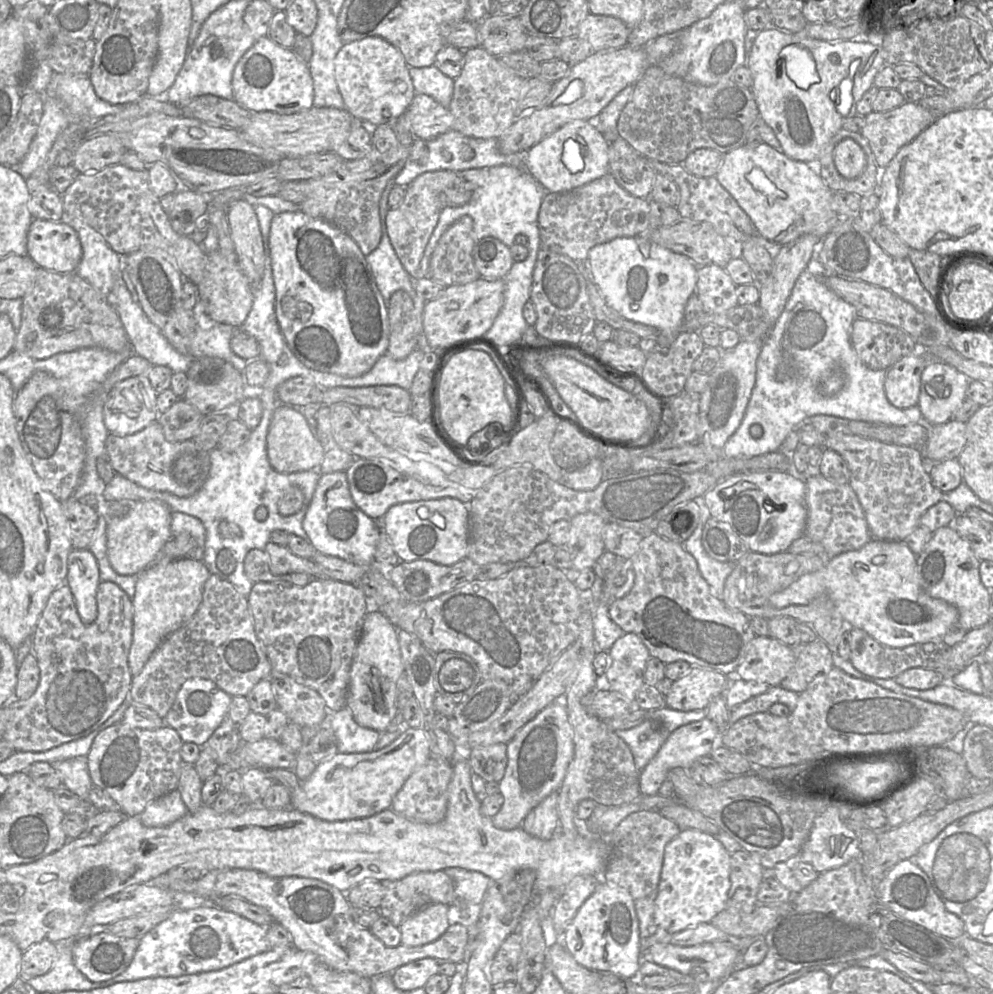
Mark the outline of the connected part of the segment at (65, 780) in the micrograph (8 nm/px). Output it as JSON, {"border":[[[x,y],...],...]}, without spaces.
{"border":[[[87,756],[70,758],[49,764],[59,774],[63,787],[81,799],[88,800],[93,783],[88,772]]]}

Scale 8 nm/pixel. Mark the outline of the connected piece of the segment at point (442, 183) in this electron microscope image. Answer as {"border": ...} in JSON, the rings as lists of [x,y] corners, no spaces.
{"border":[[[438,170],[419,175],[406,188],[402,203],[389,209],[386,216],[386,228],[390,242],[402,266],[412,279],[418,278],[418,271],[426,245],[438,223],[443,210],[440,195],[447,189],[453,189],[457,173],[450,170]]]}

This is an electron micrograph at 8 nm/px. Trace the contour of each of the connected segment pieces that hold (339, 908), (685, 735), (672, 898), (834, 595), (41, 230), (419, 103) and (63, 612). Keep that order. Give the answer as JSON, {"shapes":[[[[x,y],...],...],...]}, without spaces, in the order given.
{"shapes":[[[[221,869],[205,872],[193,881],[170,880],[167,874],[162,874],[147,884],[167,888],[177,895],[192,894],[203,898],[231,895],[243,898],[265,908],[290,933],[295,948],[314,953],[321,963],[333,970],[369,978],[392,973],[398,967],[422,958],[459,964],[468,943],[468,928],[455,923],[449,925],[437,940],[422,946],[385,946],[370,929],[355,923],[345,893],[317,879],[296,876],[273,878],[255,870]]],[[[707,717],[674,730],[661,746],[658,753],[640,771],[641,796],[657,795],[660,786],[667,779],[667,775],[671,769],[677,767],[688,769],[693,766],[698,758],[709,756],[715,745],[718,744],[719,737],[719,728]]],[[[685,829],[665,847],[655,900],[654,921],[662,933],[674,934],[711,920],[727,908],[731,887],[731,854],[716,836],[698,829]]],[[[871,539],[858,550],[827,559],[822,569],[803,575],[786,589],[772,594],[769,603],[778,609],[805,605],[822,593],[830,596],[848,627],[860,628],[876,641],[893,648],[941,640],[956,628],[958,620],[958,610],[954,605],[933,598],[925,591],[917,570],[917,556],[904,541]]],[[[33,219],[27,235],[27,255],[45,270],[75,273],[82,258],[82,246],[77,232],[64,219],[58,222]]],[[[470,48],[464,51],[463,69],[454,79],[449,106],[444,107],[432,97],[416,93],[404,115],[415,137],[422,140],[434,139],[448,131],[458,131],[477,139],[498,139],[514,122],[514,112],[525,92],[527,80],[504,66],[498,57],[484,48]]],[[[100,580],[97,590],[97,605],[98,615],[91,624],[84,623],[76,609],[74,596],[68,585],[62,584],[55,589],[39,618],[35,632],[32,638],[32,652],[35,655],[40,670],[40,678],[37,689],[33,695],[27,699],[19,700],[17,698],[11,699],[6,705],[8,709],[8,721],[2,740],[10,743],[15,752],[43,752],[52,748],[60,746],[64,743],[71,742],[82,737],[87,736],[93,730],[102,725],[113,713],[122,705],[122,703],[129,698],[129,691],[132,684],[132,674],[128,665],[129,651],[133,639],[133,605],[132,599],[115,583],[104,582]]]]}

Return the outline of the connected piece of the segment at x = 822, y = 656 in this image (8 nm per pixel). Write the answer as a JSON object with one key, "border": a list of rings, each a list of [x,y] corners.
{"border":[[[820,638],[806,644],[799,643],[792,648],[795,664],[780,686],[800,694],[818,674],[827,673],[833,668],[833,653]]]}

